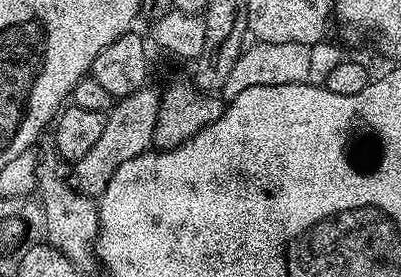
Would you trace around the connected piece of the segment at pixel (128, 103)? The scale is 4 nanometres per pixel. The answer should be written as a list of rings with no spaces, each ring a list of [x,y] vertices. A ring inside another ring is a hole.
[[[152,86],[135,90],[135,94],[122,96],[114,103],[106,115],[99,142],[95,142],[95,146],[91,146],[91,150],[87,150],[87,154],[83,154],[83,158],[72,165],[71,180],[78,192],[90,198],[100,198],[119,169],[131,162],[131,158],[153,148],[155,122],[159,118],[160,105],[158,89],[155,90]]]

